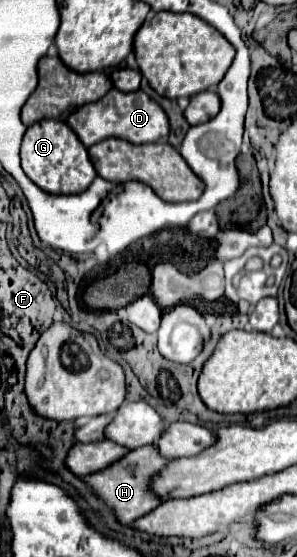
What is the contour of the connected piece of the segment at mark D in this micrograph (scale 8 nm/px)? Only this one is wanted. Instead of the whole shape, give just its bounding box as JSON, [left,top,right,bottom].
[67,89,169,147]

